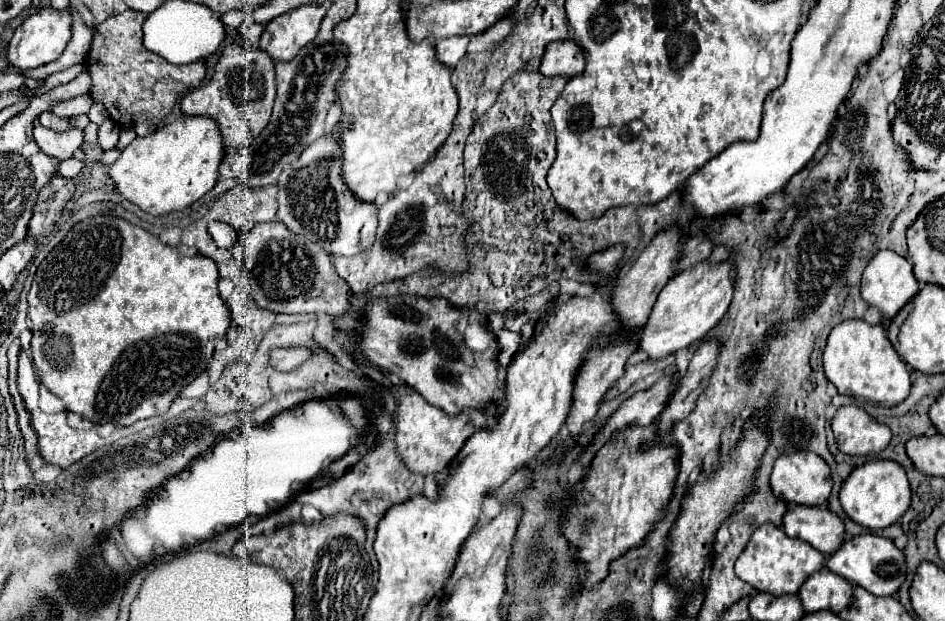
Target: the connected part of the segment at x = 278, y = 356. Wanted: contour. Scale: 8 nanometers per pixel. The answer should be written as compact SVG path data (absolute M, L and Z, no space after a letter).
M289 348L289 350L273 350L271 352L271 362L279 370L293 370L301 362L305 362L309 352L305 348Z

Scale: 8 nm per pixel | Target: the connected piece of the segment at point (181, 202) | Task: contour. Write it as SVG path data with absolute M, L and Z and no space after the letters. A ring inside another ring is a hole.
M181 116L179 120L157 128L155 132L135 138L117 158L117 162L109 168L109 178L115 184L115 190L129 200L131 204L139 206L143 212L153 216L163 216L175 210L185 210L203 194L207 194L217 182L217 170L223 160L223 140L217 128L217 122L205 116Z

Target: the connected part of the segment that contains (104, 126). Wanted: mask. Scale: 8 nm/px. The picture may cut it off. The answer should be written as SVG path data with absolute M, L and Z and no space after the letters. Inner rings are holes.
M107 118L100 126L98 131L98 142L106 151L116 147L119 139L117 124Z

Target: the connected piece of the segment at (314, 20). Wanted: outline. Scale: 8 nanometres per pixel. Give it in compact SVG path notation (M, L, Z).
M305 4L277 16L265 24L259 50L267 52L275 62L291 62L291 58L317 36L325 12L321 4Z

